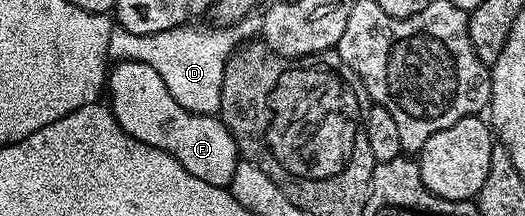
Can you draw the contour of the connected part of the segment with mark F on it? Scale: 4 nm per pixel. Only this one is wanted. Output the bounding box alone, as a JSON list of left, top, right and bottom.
[105,60,240,188]

